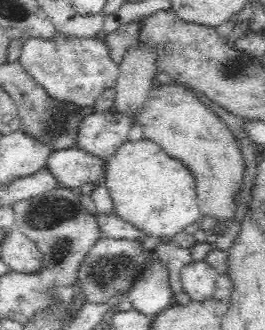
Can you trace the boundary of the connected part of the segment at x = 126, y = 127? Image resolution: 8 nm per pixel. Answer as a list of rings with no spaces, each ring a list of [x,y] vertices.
[[[114,110],[92,112],[83,117],[77,128],[77,138],[72,148],[81,149],[89,155],[106,159],[127,141],[133,127],[131,117]]]

